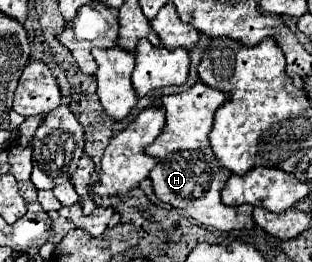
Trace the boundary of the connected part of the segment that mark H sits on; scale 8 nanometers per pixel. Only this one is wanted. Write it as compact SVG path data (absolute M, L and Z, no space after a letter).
M197 81L193 87L189 87L183 93L165 95L163 107L167 111L167 125L145 151L147 155L161 161L149 173L157 199L175 209L183 209L197 223L219 229L219 231L251 229L255 226L251 217L253 206L244 204L240 207L227 207L223 205L221 189L225 181L229 179L231 171L215 159L209 147L209 131L213 127L213 113L225 101L229 101L229 97L231 97L229 93L211 89L201 81Z

